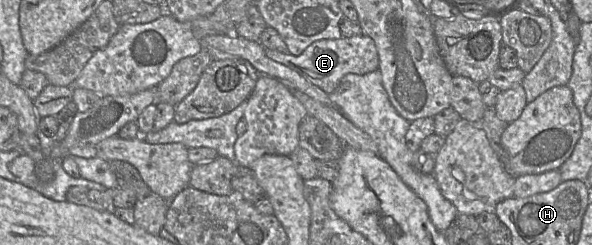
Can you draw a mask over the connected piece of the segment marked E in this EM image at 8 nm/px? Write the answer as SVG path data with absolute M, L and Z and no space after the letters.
M366 35L315 41L298 56L272 49L265 49L265 53L270 59L295 70L327 94L331 94L347 74L365 75L379 69L377 48L374 41Z

